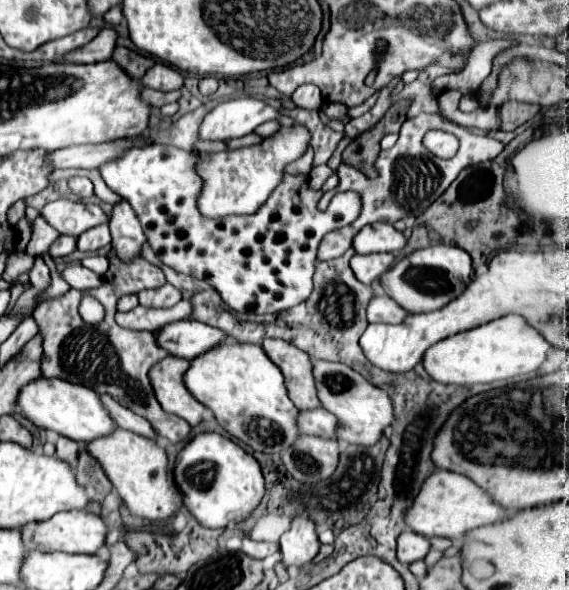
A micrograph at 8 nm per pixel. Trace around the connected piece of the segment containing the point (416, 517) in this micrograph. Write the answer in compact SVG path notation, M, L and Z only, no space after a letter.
M435 470L427 482L423 482L423 490L419 490L419 498L415 498L415 506L407 510L407 528L421 536L445 536L451 540L463 538L465 532L493 524L507 518L507 510L497 506L475 482L471 482L463 474L455 474L449 470Z

